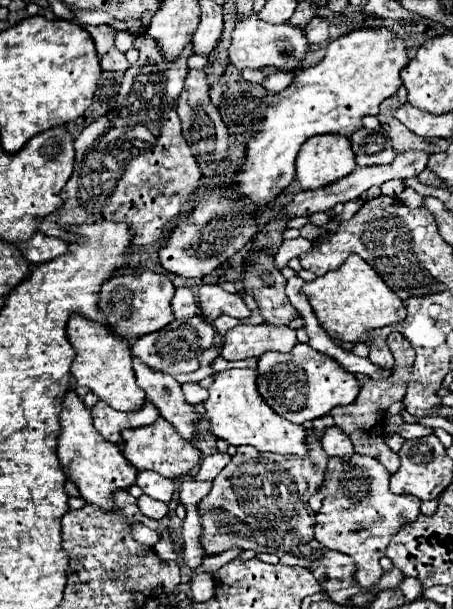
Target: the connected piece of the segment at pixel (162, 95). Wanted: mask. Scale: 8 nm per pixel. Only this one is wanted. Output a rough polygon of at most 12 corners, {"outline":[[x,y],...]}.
{"outline":[[140,35],[116,109],[74,141],[60,223],[160,241],[198,197],[176,61]]}

